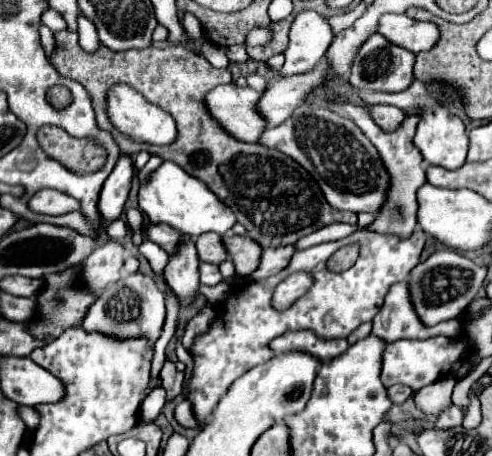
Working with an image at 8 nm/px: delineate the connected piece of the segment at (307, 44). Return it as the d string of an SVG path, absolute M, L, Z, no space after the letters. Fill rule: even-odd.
M311 10L299 12L289 30L289 48L285 50L285 64L279 74L295 76L313 70L331 42L333 32L323 16Z

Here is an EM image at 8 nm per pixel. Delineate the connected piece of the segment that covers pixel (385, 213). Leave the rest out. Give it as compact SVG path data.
M349 102L337 104L337 106L341 108L341 114L345 118L353 120L363 130L363 134L371 140L371 144L377 148L377 152L379 152L379 156L385 164L385 170L389 172L389 188L385 192L385 202L379 208L379 212L375 214L375 220L369 226L365 226L365 230L379 232L379 234L385 234L385 236L399 236L401 240L409 238L417 230L417 198L415 198L415 194L427 182L423 156L413 144L413 134L415 134L415 126L417 126L419 116L409 114L397 132L387 134L373 122L373 118L369 116L369 112L365 108L353 106Z

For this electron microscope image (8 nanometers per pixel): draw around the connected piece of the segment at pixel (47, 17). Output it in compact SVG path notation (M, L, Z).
M47 8L41 17L41 22L51 30L51 32L59 32L59 30L65 30L67 24L65 20L61 20L61 16L57 12L53 12L51 8Z

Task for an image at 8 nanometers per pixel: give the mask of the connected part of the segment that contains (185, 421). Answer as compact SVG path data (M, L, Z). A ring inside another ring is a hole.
M183 400L181 404L177 404L177 408L175 408L175 420L177 420L183 428L197 428L197 426L199 426L199 422L197 422L195 416L193 416L191 402L189 402L189 400Z

